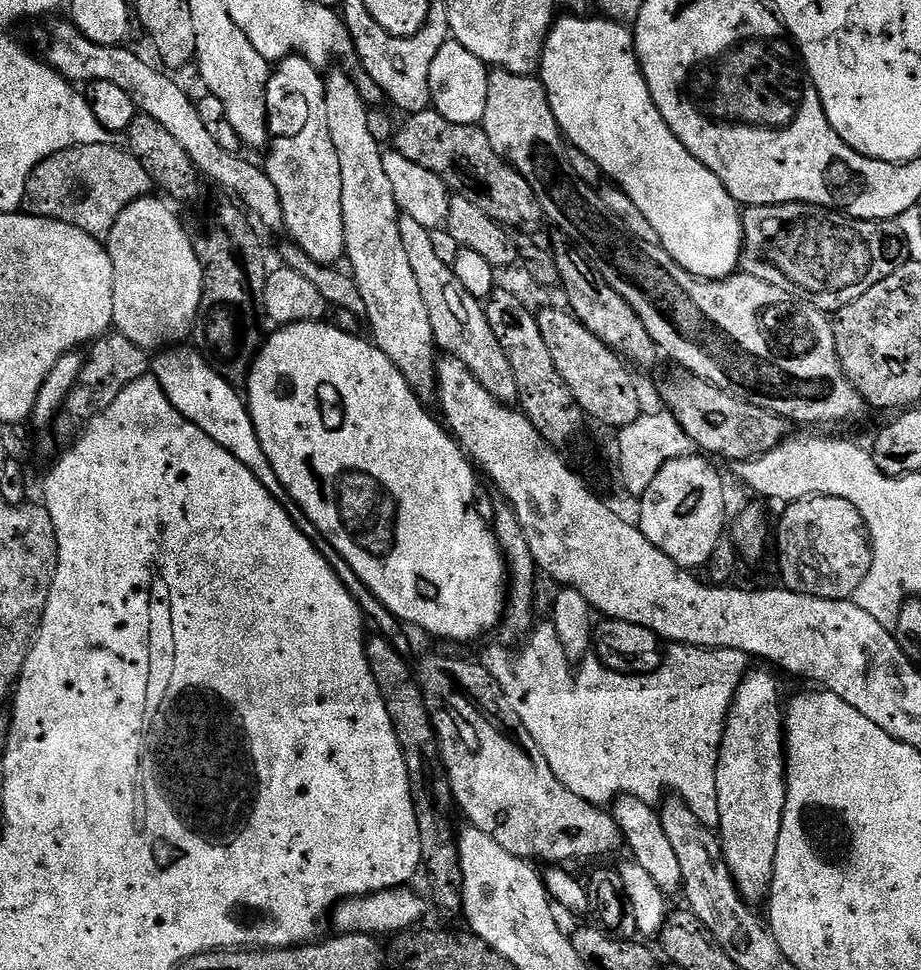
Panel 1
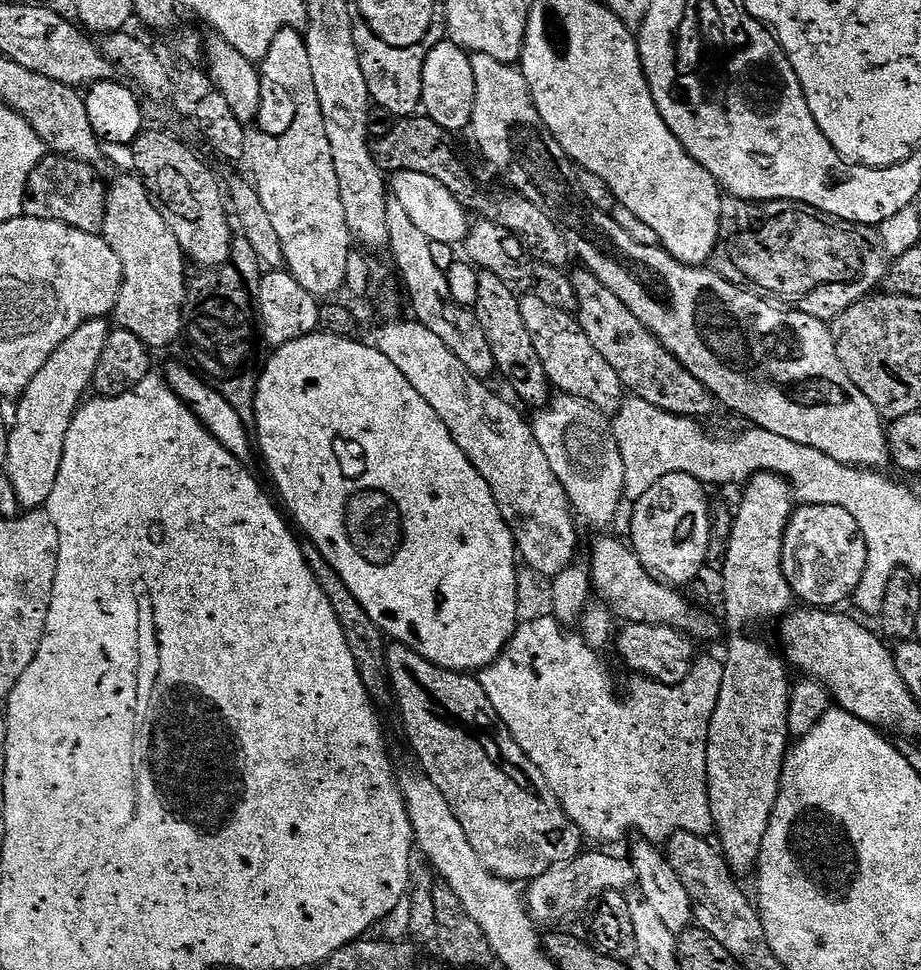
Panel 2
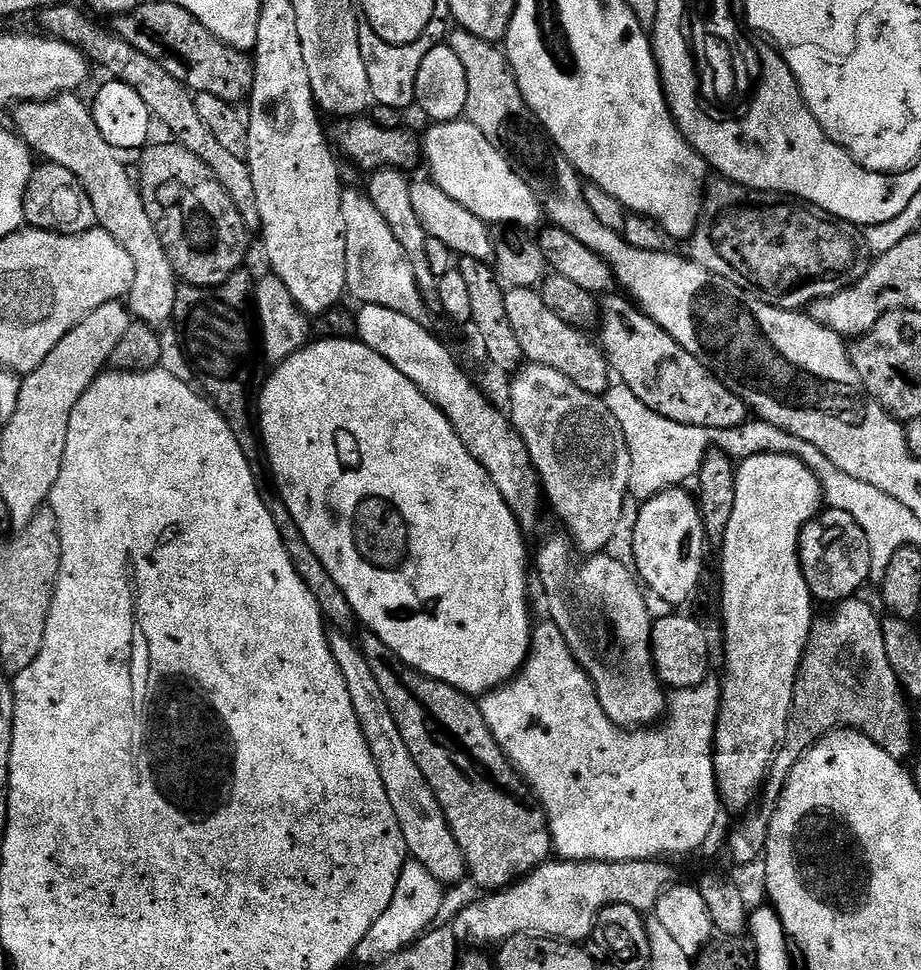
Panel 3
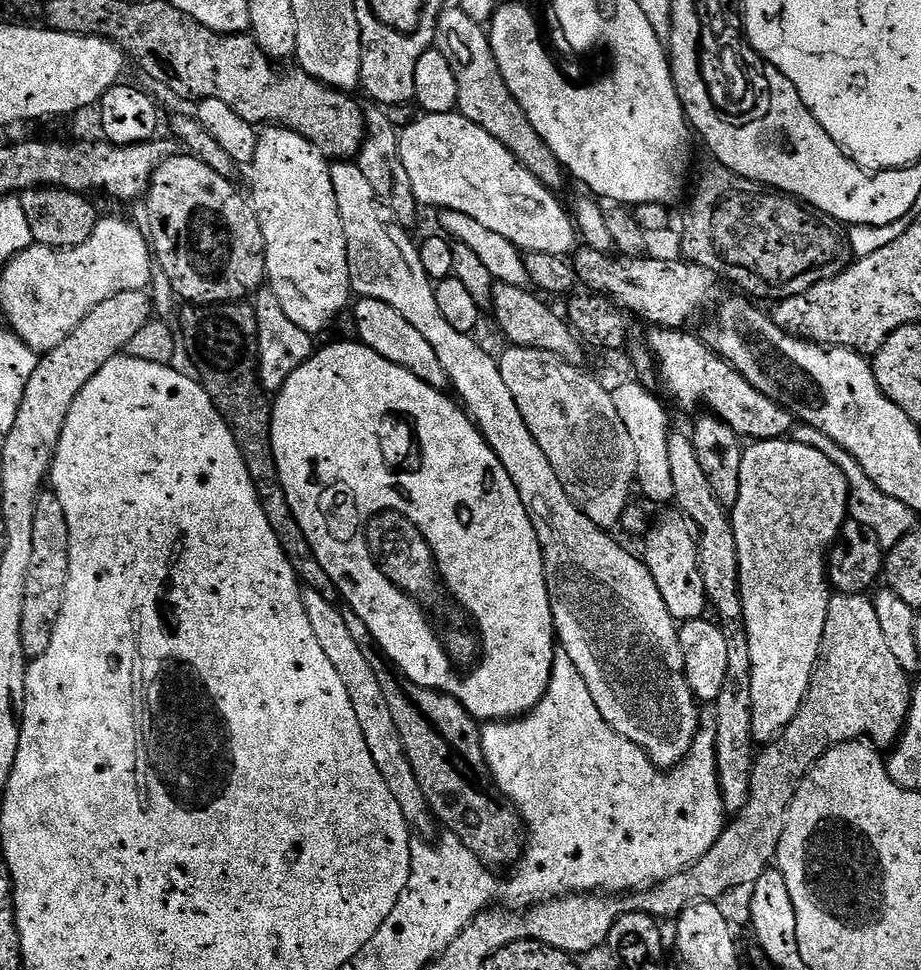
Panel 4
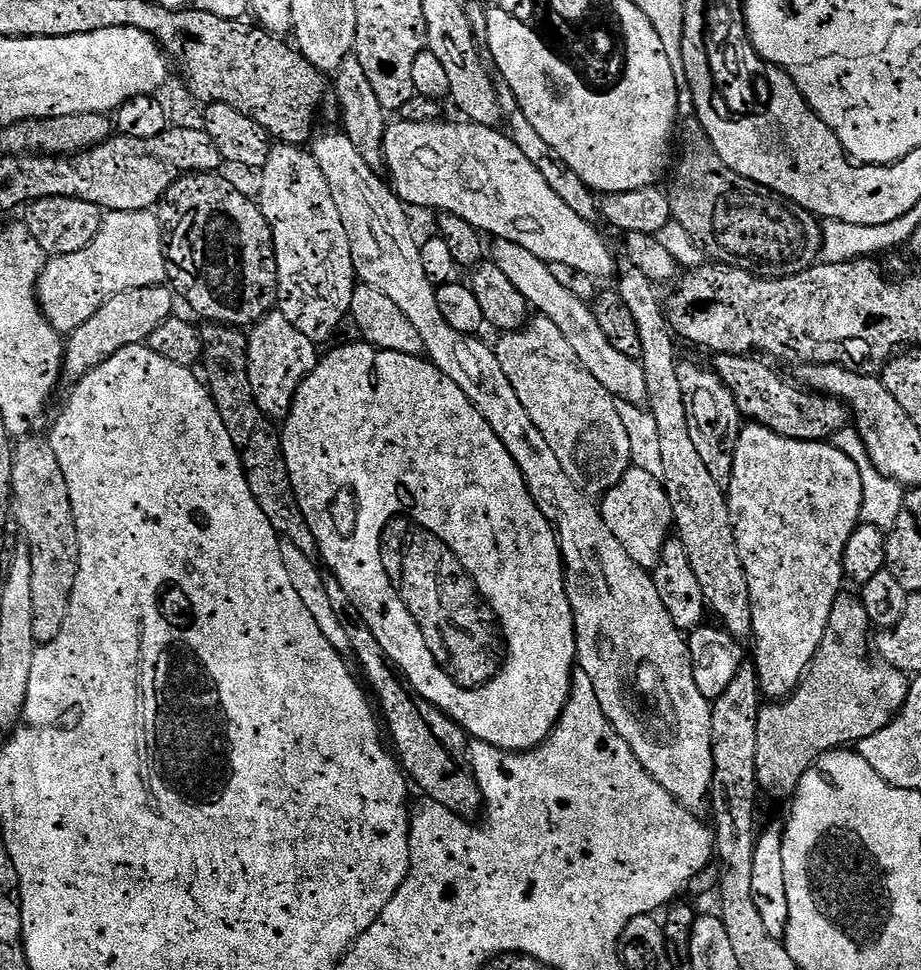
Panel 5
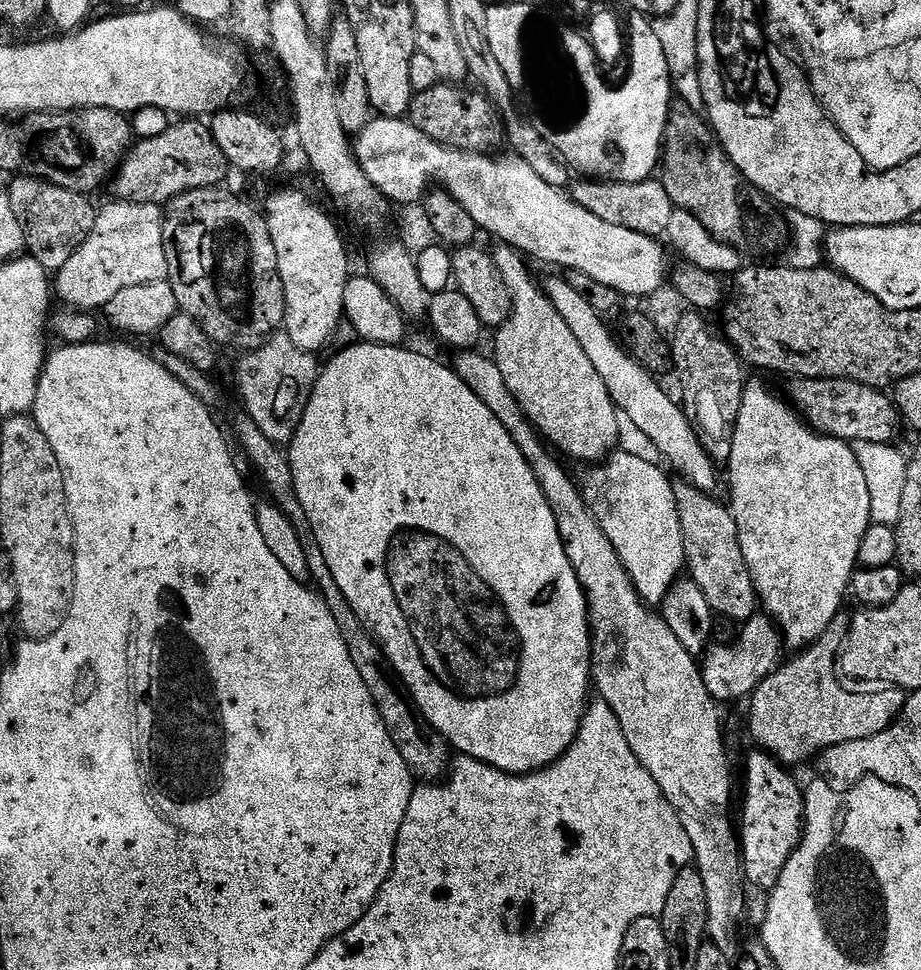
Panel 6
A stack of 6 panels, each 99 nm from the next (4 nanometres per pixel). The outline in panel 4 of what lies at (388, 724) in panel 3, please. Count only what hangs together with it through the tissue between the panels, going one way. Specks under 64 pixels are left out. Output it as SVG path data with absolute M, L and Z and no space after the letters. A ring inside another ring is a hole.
M305 587L300 597L306 606L306 615L310 617L310 627L314 629L314 635L318 637L322 650L326 650L326 658L330 658L330 663L334 665L334 670L338 670L342 682L346 682L346 694L350 694L350 702L354 702L354 714L358 714L358 726L362 726L362 734L366 737L366 746L370 746L370 754L378 766L378 774L382 774L386 786L390 786L390 794L394 794L394 802L402 806L402 814L410 821L411 827L413 829L426 827L428 820L430 821L430 812L426 798L422 794L422 786L418 786L414 778L414 770L410 766L410 758L406 758L406 750L402 746L398 726L394 726L394 717L390 715L386 694L382 694L382 686L378 686L378 678L374 678L374 670L370 670L370 662L366 662L362 650L358 650L358 642L354 642L354 637L350 635L343 611L339 607L336 609L316 588Z

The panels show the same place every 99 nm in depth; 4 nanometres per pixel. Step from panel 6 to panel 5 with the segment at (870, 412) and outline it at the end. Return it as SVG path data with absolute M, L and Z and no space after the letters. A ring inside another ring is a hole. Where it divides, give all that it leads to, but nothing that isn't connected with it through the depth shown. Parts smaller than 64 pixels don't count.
M748 354L717 355L715 360L714 371L720 377L720 381L728 387L730 394L734 394L734 402L745 421L766 426L774 430L774 434L782 434L782 438L806 442L831 441L835 432L849 427L850 409L847 404L843 404L835 396L809 391L791 379L783 380L771 368L773 367L771 363L760 358L753 358Z

